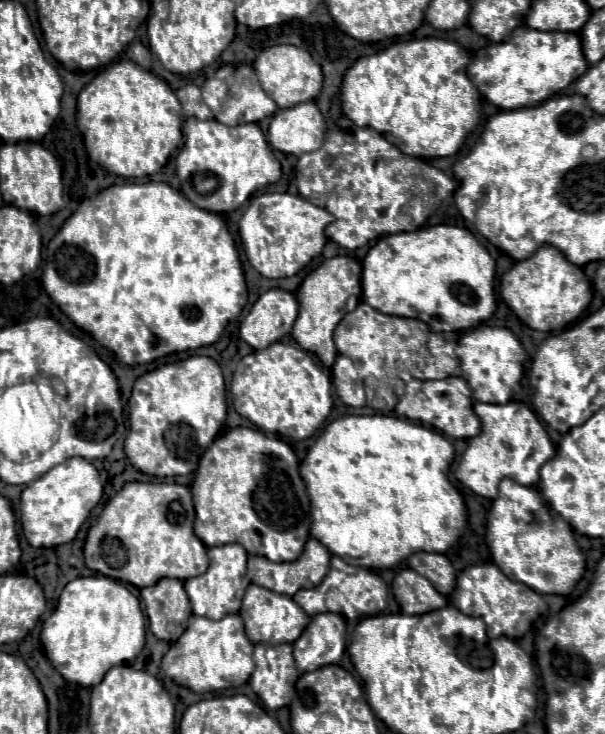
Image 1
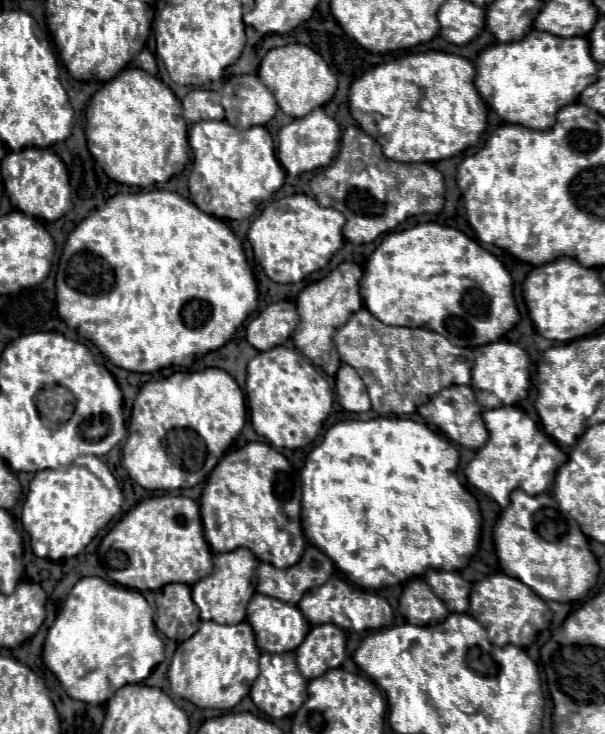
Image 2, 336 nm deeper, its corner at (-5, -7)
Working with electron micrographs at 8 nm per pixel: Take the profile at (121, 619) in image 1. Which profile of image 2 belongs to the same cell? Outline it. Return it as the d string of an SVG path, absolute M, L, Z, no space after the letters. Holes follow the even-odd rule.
M83 577L75 583L43 645L43 661L49 671L59 679L67 695L89 705L105 705L119 687L129 683L143 683L163 659L165 645L157 635L157 629L153 625L153 609L149 607L145 597L135 589L109 583L101 577Z

